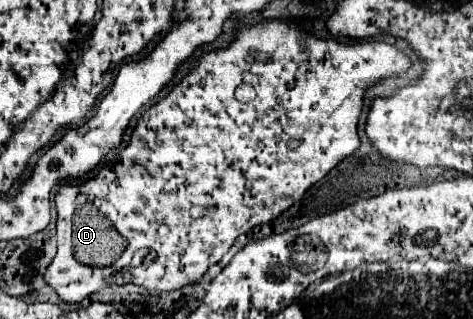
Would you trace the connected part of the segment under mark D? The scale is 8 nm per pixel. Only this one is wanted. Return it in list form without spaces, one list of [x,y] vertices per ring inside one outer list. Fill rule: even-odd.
[[[267,19],[267,21],[261,21],[257,25],[239,25],[233,33],[233,41],[225,49],[215,49],[215,51],[209,51],[209,53],[201,55],[195,61],[195,65],[189,69],[189,73],[171,89],[171,93],[167,97],[163,97],[161,101],[157,101],[153,107],[149,107],[139,117],[127,147],[121,149],[119,155],[115,155],[111,161],[107,161],[105,167],[101,171],[97,171],[85,183],[81,183],[81,185],[61,185],[57,189],[57,195],[55,195],[56,210],[59,213],[56,223],[57,255],[51,261],[51,265],[47,267],[45,281],[57,291],[57,295],[63,301],[69,301],[69,303],[79,303],[87,295],[95,293],[97,289],[107,287],[109,277],[111,277],[111,285],[133,283],[133,285],[141,285],[141,287],[151,289],[151,291],[175,291],[175,289],[181,289],[185,285],[201,283],[205,271],[213,263],[221,261],[221,257],[229,251],[229,247],[233,245],[233,241],[241,233],[247,233],[255,225],[277,219],[291,205],[295,205],[313,183],[323,179],[323,147],[327,147],[327,153],[329,153],[329,171],[337,163],[341,163],[345,157],[349,157],[353,151],[359,149],[361,141],[359,141],[359,135],[357,135],[357,123],[359,123],[359,117],[361,117],[361,111],[363,111],[365,91],[369,87],[381,83],[387,77],[403,75],[409,67],[411,67],[411,59],[401,49],[397,49],[395,45],[381,43],[381,41],[339,43],[335,39],[317,39],[315,35],[307,33],[299,21],[291,23],[291,19],[285,19],[285,21]],[[249,49],[257,49],[257,51],[267,49],[269,55],[273,57],[273,63],[257,63],[257,61],[251,63],[251,59],[247,59]],[[241,83],[249,83],[257,91],[257,97],[253,101],[241,103],[241,101],[235,99],[233,93]],[[293,139],[301,139],[301,141],[299,141],[299,145],[295,145],[291,149],[289,145],[291,145]]]

